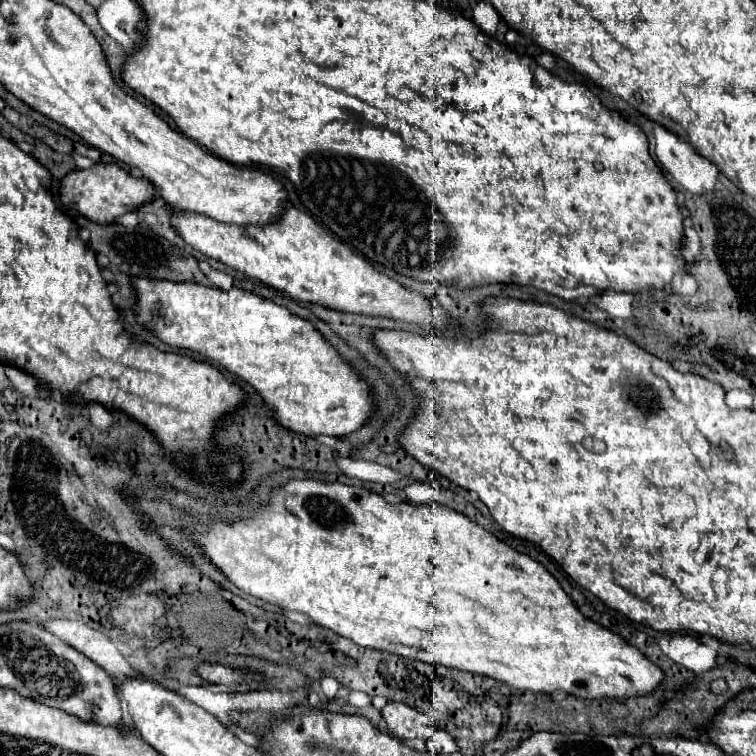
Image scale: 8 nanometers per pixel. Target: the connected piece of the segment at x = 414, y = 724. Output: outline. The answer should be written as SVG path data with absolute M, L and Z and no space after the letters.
M388 702L382 708L382 718L386 720L390 734L394 734L400 740L416 740L416 738L428 740L436 728L432 718L400 702Z

